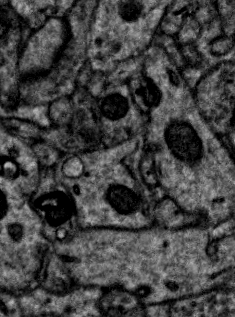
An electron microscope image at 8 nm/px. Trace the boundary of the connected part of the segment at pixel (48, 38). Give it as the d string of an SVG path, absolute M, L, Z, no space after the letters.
M48 17L41 28L33 30L19 56L21 77L48 72L64 47L67 36L64 18Z

